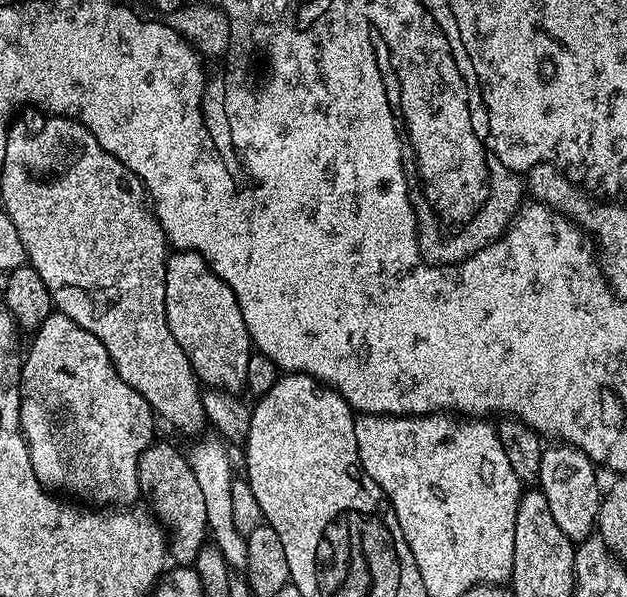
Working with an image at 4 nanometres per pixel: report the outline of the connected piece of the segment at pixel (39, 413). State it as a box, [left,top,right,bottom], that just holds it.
[20,311,156,507]

